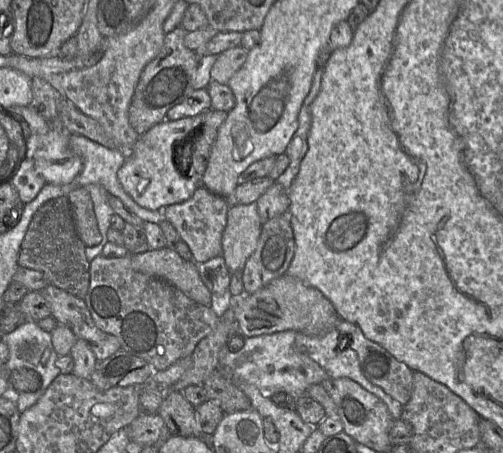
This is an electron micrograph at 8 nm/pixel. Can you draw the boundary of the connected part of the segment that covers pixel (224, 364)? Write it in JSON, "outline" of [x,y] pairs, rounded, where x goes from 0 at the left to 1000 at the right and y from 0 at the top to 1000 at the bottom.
{"outline":[[[668,724],[658,726],[638,742],[616,742],[584,728],[569,728],[541,737],[489,744],[483,766],[473,775],[457,775],[447,759],[435,779],[435,801],[429,819],[437,819],[455,839],[477,837],[503,850],[527,870],[575,868],[586,876],[608,872],[618,850],[638,848],[648,837],[690,832],[710,843],[732,865],[750,874],[769,896],[783,927],[797,925],[799,918],[801,896],[726,832],[714,801],[710,777],[694,766],[694,746],[680,742]]]}

